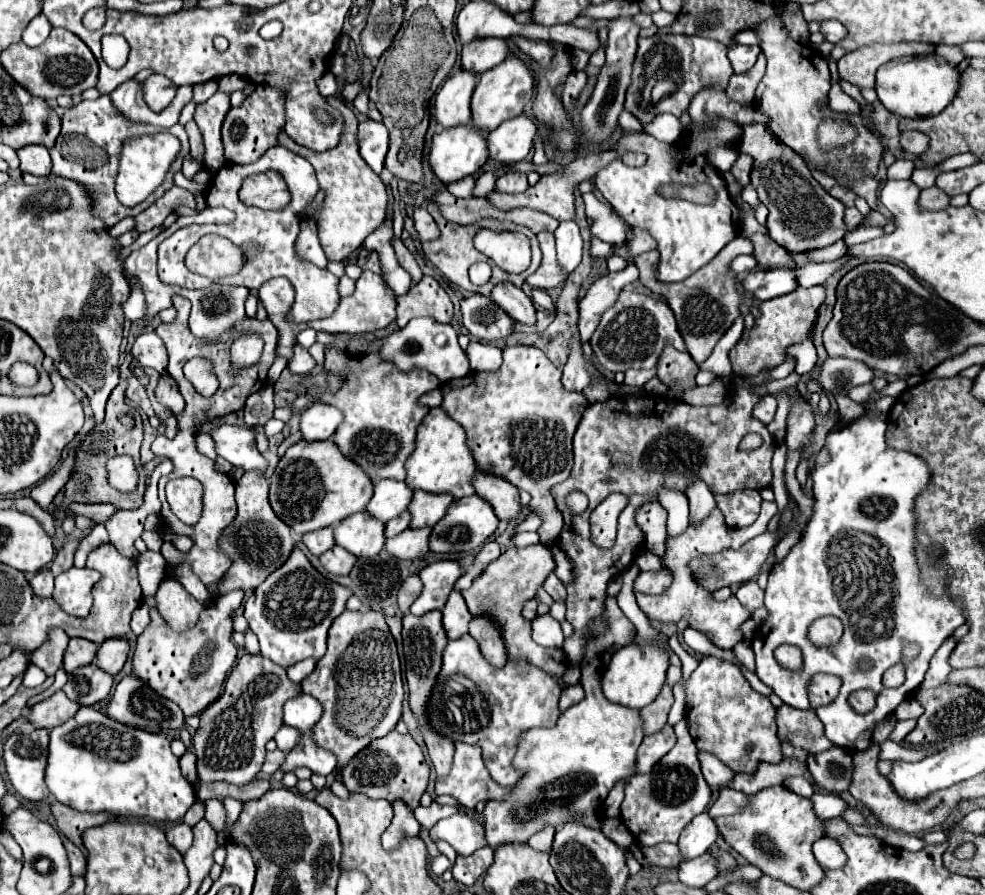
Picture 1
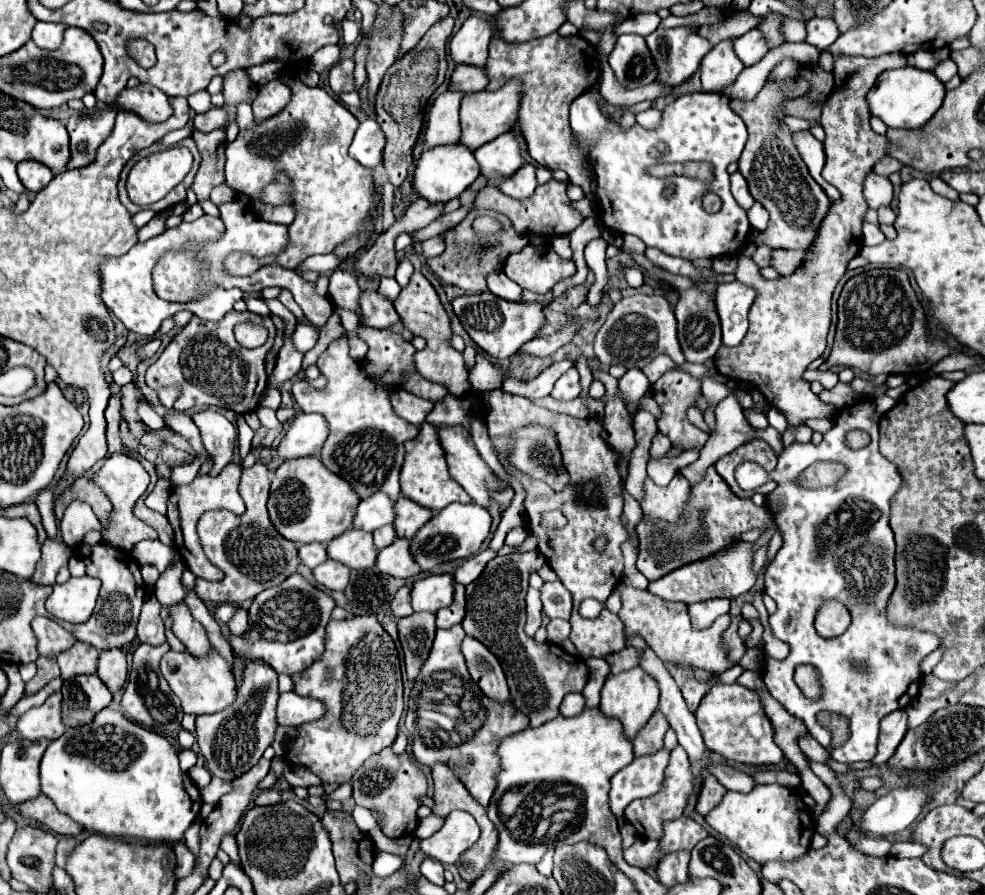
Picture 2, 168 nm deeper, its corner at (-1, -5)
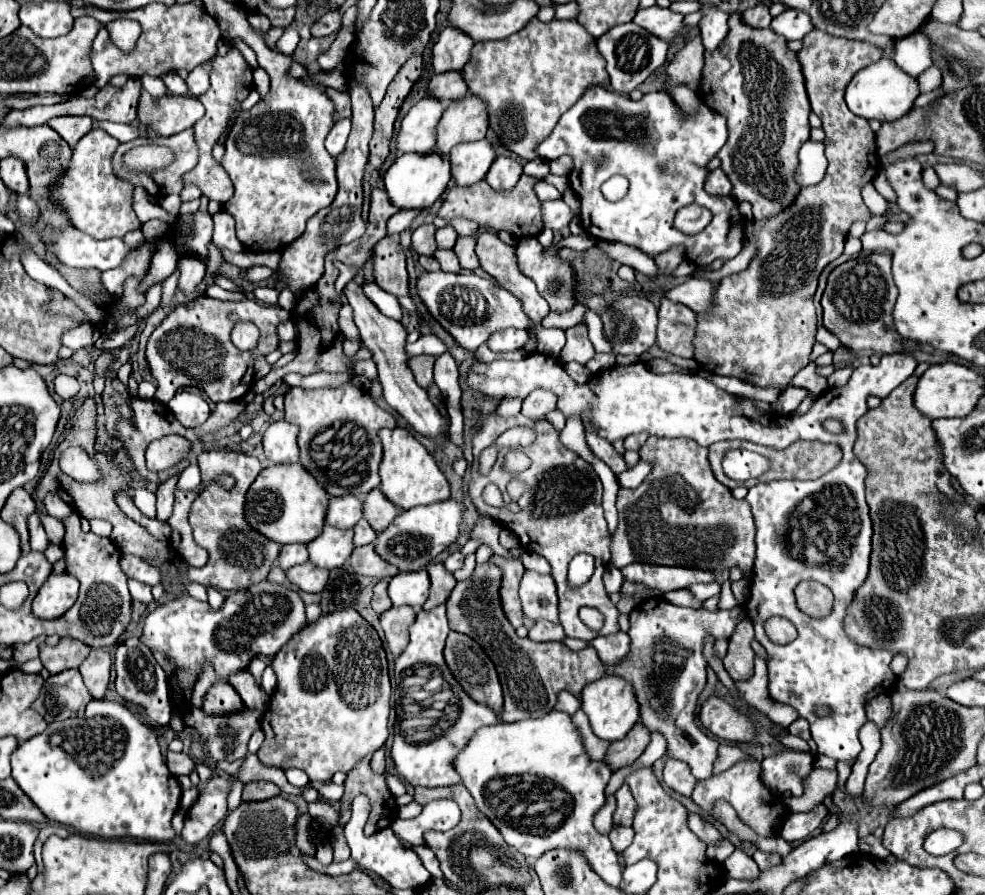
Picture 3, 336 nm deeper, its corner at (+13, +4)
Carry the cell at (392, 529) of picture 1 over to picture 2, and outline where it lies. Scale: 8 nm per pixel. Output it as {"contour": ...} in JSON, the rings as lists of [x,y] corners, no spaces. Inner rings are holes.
{"contour":[[[392,524],[382,526],[380,530],[376,530],[376,532],[374,532],[374,546],[376,546],[378,550],[382,550],[384,546],[390,546],[390,544],[394,542],[394,538],[396,538],[394,526],[392,526]]]}

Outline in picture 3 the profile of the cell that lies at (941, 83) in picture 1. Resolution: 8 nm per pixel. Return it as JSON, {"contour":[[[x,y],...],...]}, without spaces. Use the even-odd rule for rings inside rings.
{"contour":[[[882,57],[880,61],[860,69],[860,73],[854,75],[846,89],[846,105],[852,109],[852,113],[864,117],[864,119],[878,119],[878,121],[896,121],[898,117],[906,115],[912,107],[916,97],[920,95],[918,81],[902,71],[892,59]]]}

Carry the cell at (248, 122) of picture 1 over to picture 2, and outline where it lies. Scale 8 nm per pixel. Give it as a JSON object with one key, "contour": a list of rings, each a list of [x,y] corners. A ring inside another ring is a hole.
{"contour":[[[272,80],[264,86],[260,86],[256,102],[252,102],[256,120],[266,120],[266,118],[278,114],[288,104],[288,100],[290,100],[290,88],[284,86],[284,82]]]}

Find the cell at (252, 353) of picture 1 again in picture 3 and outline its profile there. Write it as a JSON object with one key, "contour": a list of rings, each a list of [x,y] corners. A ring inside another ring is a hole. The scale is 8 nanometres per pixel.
{"contour":[[[238,321],[232,329],[232,343],[238,349],[254,349],[258,341],[258,327],[252,321]]]}

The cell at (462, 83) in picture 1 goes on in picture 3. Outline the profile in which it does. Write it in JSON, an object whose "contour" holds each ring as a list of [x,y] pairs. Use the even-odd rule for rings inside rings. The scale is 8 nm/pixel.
{"contour":[[[436,97],[420,99],[402,119],[396,139],[398,153],[426,153],[436,145],[436,125],[446,105]]]}

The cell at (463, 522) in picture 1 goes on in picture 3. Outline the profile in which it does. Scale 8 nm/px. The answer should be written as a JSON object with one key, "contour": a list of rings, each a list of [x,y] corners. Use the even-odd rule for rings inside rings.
{"contour":[[[446,499],[424,507],[414,507],[410,511],[402,511],[398,519],[394,519],[390,527],[378,535],[378,555],[384,557],[388,563],[396,565],[400,571],[418,571],[460,537],[462,515],[464,505],[456,499]]]}

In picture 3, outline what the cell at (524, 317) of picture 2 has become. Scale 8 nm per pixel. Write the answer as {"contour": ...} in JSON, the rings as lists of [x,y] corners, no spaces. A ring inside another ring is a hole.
{"contour":[[[424,273],[418,279],[418,295],[424,305],[430,309],[432,317],[440,321],[440,325],[468,351],[476,351],[484,345],[496,331],[514,327],[514,329],[534,329],[538,337],[538,345],[542,347],[542,355],[560,357],[564,347],[564,331],[562,329],[546,329],[542,323],[534,323],[522,309],[522,301],[510,291],[494,285],[488,279],[482,279],[474,273]]]}

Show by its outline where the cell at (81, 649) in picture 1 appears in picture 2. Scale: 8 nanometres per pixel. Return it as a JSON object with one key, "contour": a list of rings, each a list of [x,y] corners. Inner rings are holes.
{"contour":[[[76,642],[72,648],[58,654],[62,680],[72,680],[74,676],[80,674],[96,674],[96,664],[98,664],[98,650],[84,642]]]}

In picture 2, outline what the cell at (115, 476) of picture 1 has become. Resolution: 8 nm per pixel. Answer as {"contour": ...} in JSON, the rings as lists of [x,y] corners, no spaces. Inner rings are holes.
{"contour":[[[110,454],[104,460],[104,466],[94,474],[93,482],[102,489],[113,505],[110,524],[108,524],[108,528],[104,528],[104,534],[102,534],[104,542],[130,552],[136,546],[136,542],[140,542],[144,538],[158,538],[158,532],[154,528],[146,526],[142,520],[138,520],[132,512],[136,500],[144,494],[144,490],[148,488],[148,482],[150,482],[148,472],[142,468],[140,462],[134,462],[134,458],[130,458],[126,454]]]}

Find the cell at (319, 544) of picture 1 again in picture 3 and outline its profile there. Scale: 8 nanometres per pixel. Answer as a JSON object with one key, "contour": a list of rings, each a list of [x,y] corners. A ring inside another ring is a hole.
{"contour":[[[290,543],[290,545],[284,545],[280,549],[280,567],[286,571],[298,563],[306,563],[308,561],[308,551],[306,551],[306,545],[304,543]]]}

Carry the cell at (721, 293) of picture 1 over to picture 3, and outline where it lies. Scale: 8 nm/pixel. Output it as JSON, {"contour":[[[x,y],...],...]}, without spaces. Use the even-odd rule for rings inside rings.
{"contour":[[[662,297],[658,319],[658,347],[678,357],[694,357],[694,333],[698,325],[698,315],[686,305]]]}

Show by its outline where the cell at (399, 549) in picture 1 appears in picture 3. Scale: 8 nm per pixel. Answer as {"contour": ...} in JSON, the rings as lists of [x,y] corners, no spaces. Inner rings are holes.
{"contour":[[[364,545],[364,547],[356,547],[352,557],[350,557],[350,565],[356,573],[362,575],[370,575],[370,577],[394,577],[398,573],[398,569],[394,565],[390,565],[386,559],[382,559],[376,553],[376,545]]]}

